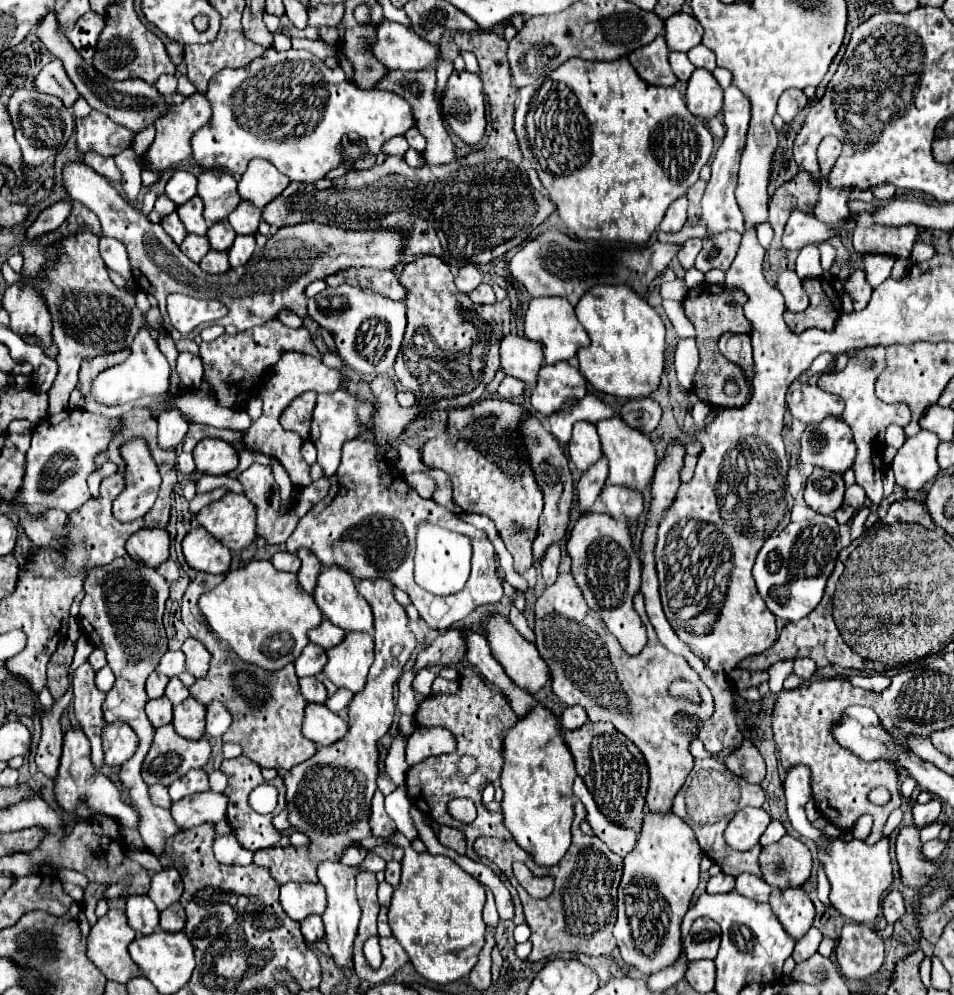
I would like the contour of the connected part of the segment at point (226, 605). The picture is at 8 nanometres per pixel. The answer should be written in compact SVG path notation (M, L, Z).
M255 560L245 568L231 570L217 588L201 596L199 606L211 630L223 638L243 662L265 670L281 670L293 662L309 644L307 632L323 620L313 596L301 590L297 574L279 572L269 560Z

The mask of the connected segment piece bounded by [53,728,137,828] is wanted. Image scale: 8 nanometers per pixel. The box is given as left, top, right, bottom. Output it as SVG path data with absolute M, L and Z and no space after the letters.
M69 728L63 736L63 756L61 756L57 778L53 780L55 798L57 798L59 806L67 812L73 812L79 798L85 796L89 808L93 808L95 812L109 814L109 816L117 818L119 823L125 824L129 828L137 828L137 812L121 798L119 788L107 776L103 776L101 772L97 772L93 768L93 764L89 760L89 754L91 754L91 746L89 746L89 740L85 738L85 732L79 730L79 728Z

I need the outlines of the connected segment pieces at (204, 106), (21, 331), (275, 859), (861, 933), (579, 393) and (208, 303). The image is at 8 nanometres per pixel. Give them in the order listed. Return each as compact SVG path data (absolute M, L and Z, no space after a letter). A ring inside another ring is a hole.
M195 92L193 96L185 98L183 104L173 104L167 114L163 114L163 118L157 120L157 136L151 142L149 150L141 156L141 160L147 164L149 170L153 172L163 172L169 168L175 168L179 162L183 162L185 158L191 156L191 146L189 146L189 138L195 130L199 130L201 126L205 126L209 122L211 116L211 106L207 102L207 98L201 92Z
M9 286L3 296L3 308L11 322L9 328L19 336L33 336L43 348L49 346L51 320L43 298L29 286Z
M383 578L359 580L357 590L367 598L375 616L375 662L369 670L365 688L355 694L347 706L349 710L349 732L339 742L319 748L313 758L291 768L285 774L287 786L287 810L289 822L309 832L309 846L273 846L255 852L255 864L271 870L279 884L291 880L317 882L317 864L323 860L337 862L341 850L355 844L361 838L371 836L369 830L369 806L377 790L377 740L391 728L395 711L394 686L399 680L399 672L409 660L415 648L415 634L409 626L403 606L393 598L393 584ZM311 822L311 824L307 824ZM317 822L317 824L315 824ZM297 874L297 876L295 876Z
M849 922L843 926L835 954L845 976L867 978L883 964L883 940L869 926Z
M569 362L543 364L531 392L531 406L543 416L551 416L567 400L581 400L585 394L587 382Z
M171 294L167 298L167 310L171 324L181 334L189 334L195 326L215 322L227 314L227 308L217 300L197 300L185 294Z

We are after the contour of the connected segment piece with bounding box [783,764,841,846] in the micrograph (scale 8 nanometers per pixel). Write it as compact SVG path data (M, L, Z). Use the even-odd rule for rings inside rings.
M798 764L789 768L783 780L783 788L785 788L785 798L787 798L789 820L801 836L813 840L817 846L823 846L823 836L837 838L841 834L841 830L837 830L837 826L833 824L829 824L823 830L817 830L805 818L805 804L807 800L811 800L811 772L807 766Z

